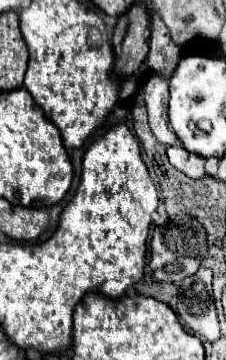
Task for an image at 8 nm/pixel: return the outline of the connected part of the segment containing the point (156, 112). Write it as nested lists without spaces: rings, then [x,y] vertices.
[[[151,75],[145,81],[143,95],[145,95],[147,113],[149,113],[149,127],[155,135],[155,139],[161,145],[175,145],[177,135],[171,129],[169,119],[167,119],[167,101],[169,101],[169,83],[167,83],[167,79]]]

